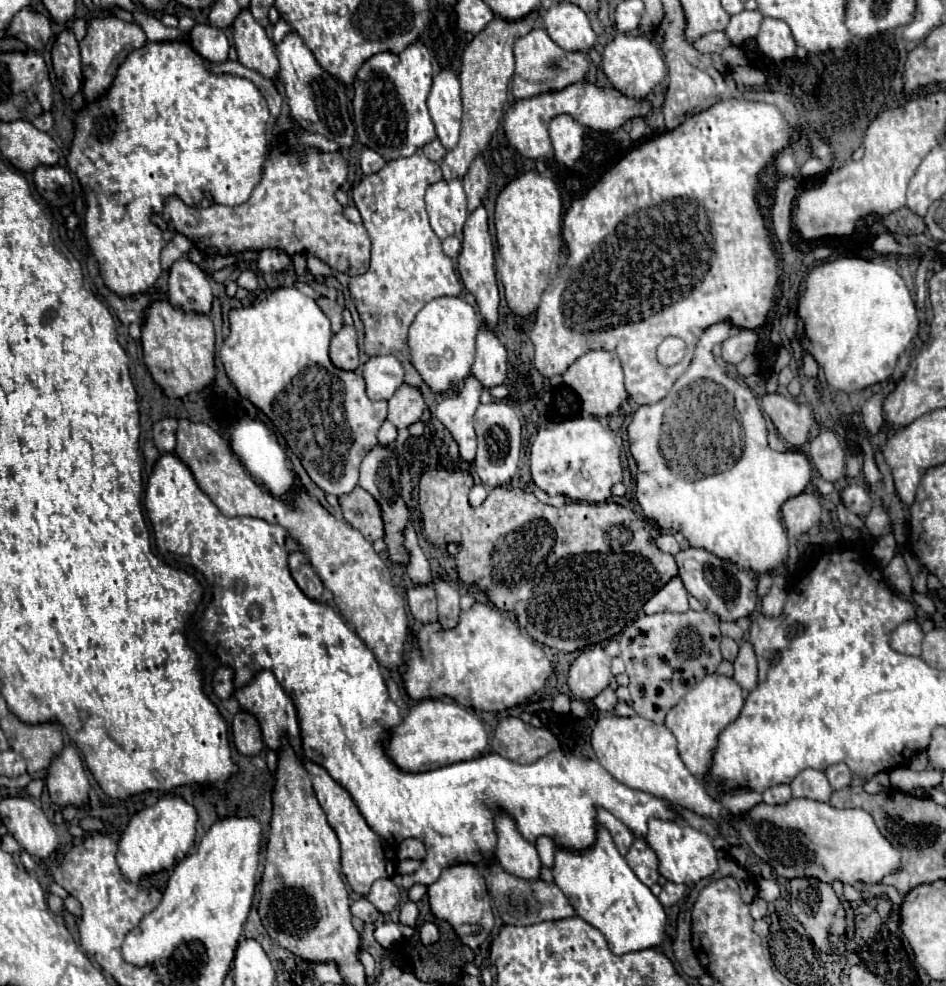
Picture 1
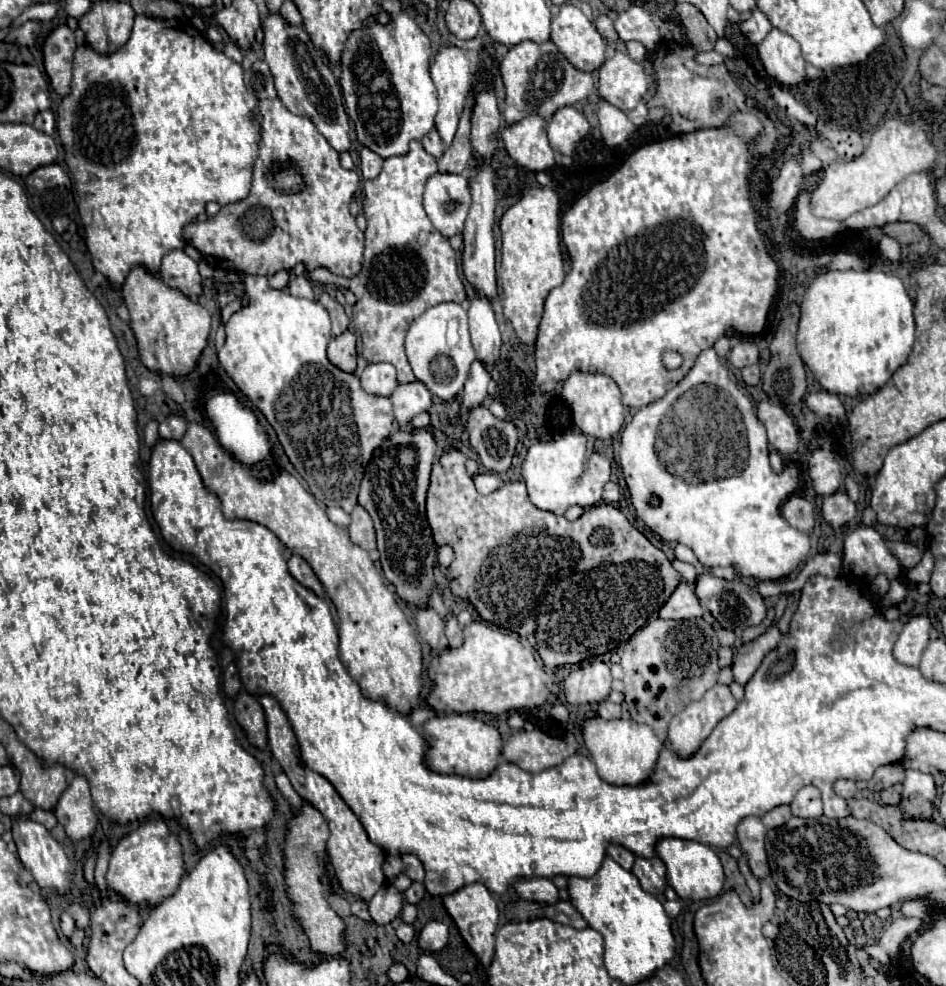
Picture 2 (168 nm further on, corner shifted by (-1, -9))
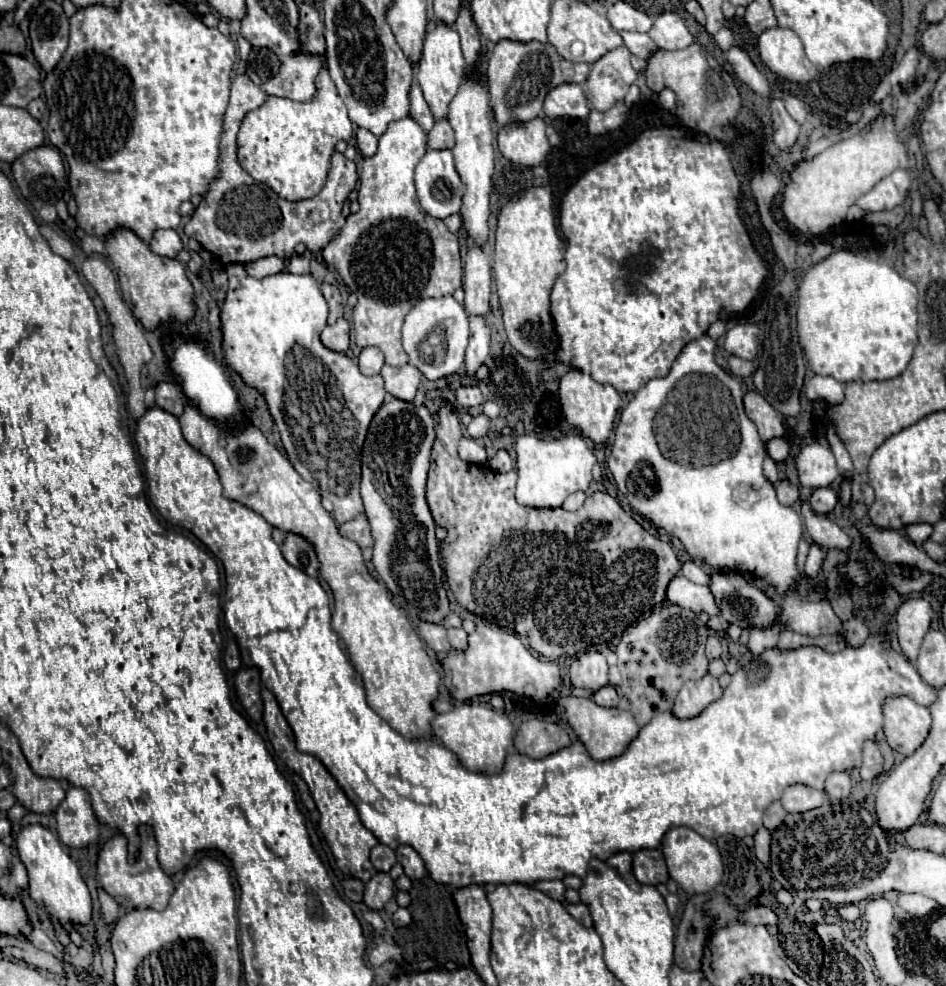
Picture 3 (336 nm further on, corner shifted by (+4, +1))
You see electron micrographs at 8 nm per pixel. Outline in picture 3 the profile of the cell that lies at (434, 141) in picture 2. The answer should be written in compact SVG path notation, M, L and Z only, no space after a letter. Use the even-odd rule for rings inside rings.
M414 84L414 88L410 90L410 100L412 100L410 116L420 124L420 128L424 132L430 132L430 128L434 126L434 118L432 118L432 112L430 112L430 108L428 108L418 84Z

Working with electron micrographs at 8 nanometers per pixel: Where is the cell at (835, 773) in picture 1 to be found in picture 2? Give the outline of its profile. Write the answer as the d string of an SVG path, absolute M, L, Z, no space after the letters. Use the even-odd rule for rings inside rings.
M837 780L835 782L835 794L849 800L849 798L853 798L857 794L857 786L855 786L853 780Z

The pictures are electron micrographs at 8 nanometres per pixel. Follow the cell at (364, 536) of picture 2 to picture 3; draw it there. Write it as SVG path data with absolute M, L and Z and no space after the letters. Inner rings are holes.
M364 512L358 514L358 516L354 516L352 520L340 524L340 532L342 532L342 536L358 542L360 548L366 548L366 546L374 544L372 536L370 536L370 526L368 526L368 520L366 520Z

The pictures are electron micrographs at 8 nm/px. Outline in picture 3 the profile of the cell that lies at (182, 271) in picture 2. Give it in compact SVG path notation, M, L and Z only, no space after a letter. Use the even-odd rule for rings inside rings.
M158 230L150 240L150 250L164 258L176 258L182 250L182 240L176 230Z

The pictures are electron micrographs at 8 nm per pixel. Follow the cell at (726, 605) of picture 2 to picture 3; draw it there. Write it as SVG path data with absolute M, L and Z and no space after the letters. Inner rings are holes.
M712 572L710 592L716 600L716 606L720 608L720 616L728 620L730 624L738 624L740 628L764 628L766 624L772 624L774 620L774 612L776 612L774 602L756 586L748 584L744 576L738 572Z

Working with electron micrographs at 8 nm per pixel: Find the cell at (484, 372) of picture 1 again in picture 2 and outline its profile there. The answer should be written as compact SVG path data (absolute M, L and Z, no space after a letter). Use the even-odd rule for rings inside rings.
M475 296L469 308L469 332L471 342L477 352L477 358L483 360L489 368L493 368L495 360L499 360L501 334L495 322L495 312L487 296Z

